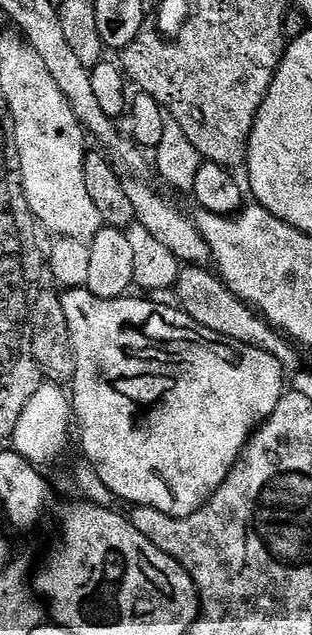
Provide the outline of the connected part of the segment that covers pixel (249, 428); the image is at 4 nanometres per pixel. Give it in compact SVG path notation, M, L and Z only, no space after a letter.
M85 286L66 289L61 295L61 310L65 310L65 319L69 322L69 334L73 338L73 354L77 362L77 374L69 392L69 399L77 424L79 420L79 440L83 443L84 454L87 455L86 463L97 474L97 478L101 478L101 482L109 486L116 501L124 500L127 506L136 508L149 506L153 510L161 510L161 514L170 516L188 516L202 508L210 496L223 485L229 470L233 470L241 450L247 445L248 438L273 414L285 391L285 369L279 365L277 358L273 358L273 354L265 354L265 350L238 344L221 334L213 334L213 330L205 330L205 326L197 326L197 322L193 322L193 318L187 312L154 305L149 298L131 299L97 298Z

